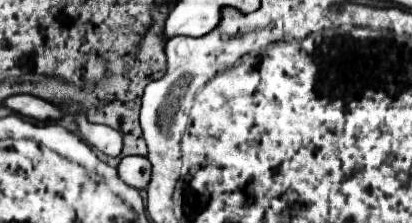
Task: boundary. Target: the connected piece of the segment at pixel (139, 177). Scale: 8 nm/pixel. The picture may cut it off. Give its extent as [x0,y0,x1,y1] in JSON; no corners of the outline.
[119,156,151,190]

